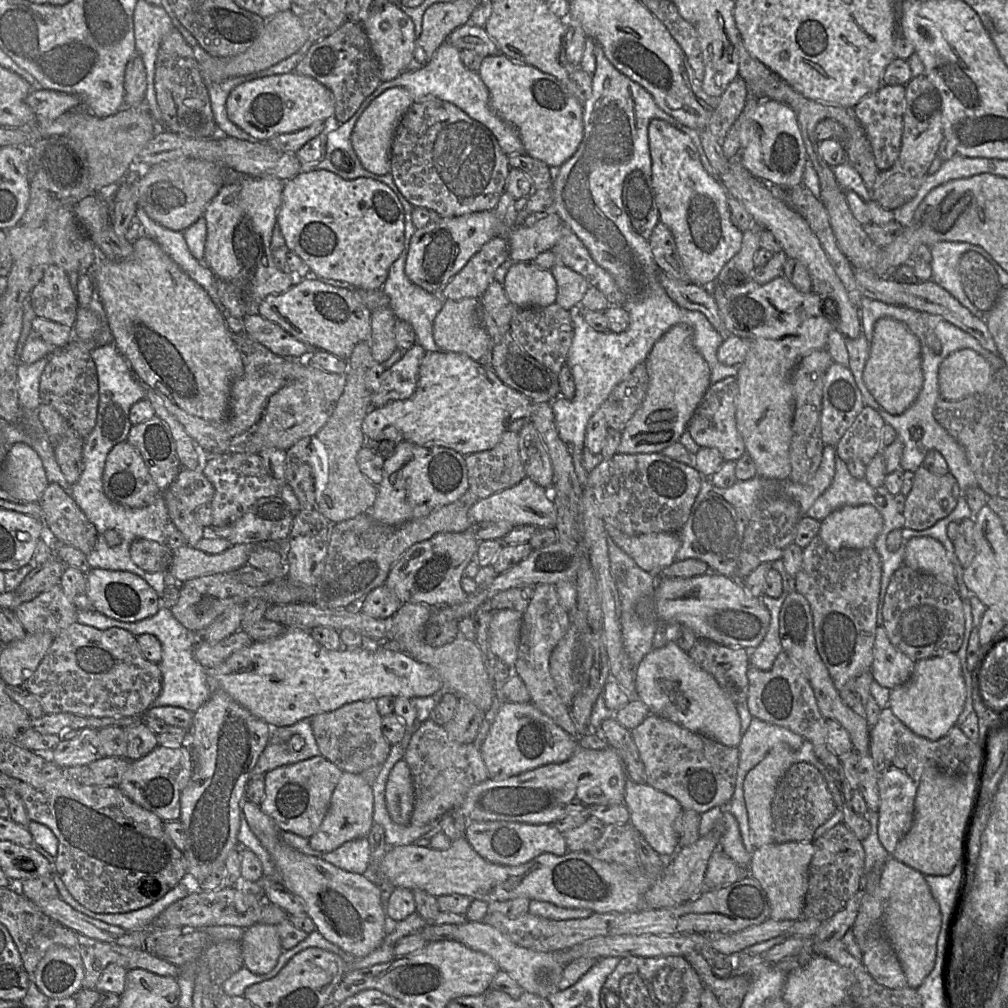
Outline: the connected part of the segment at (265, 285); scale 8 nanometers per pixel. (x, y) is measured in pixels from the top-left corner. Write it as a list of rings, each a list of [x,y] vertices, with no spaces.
[[[244,176],[236,183],[223,185],[203,214],[207,225],[204,263],[218,279],[225,280],[240,290],[247,305],[247,314],[258,314],[263,299],[270,294],[284,293],[298,280],[289,271],[282,271],[275,266],[271,249],[272,232],[282,204],[284,182],[276,177]]]

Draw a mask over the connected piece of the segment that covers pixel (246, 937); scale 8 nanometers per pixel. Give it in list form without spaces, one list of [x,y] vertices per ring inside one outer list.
[[[260,923],[244,930],[241,948],[244,966],[254,974],[270,972],[283,952],[276,925]]]

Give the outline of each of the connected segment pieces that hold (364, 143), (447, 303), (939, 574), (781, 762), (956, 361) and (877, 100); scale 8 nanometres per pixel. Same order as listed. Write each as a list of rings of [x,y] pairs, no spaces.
[[[393,87],[375,98],[362,113],[352,131],[351,142],[365,169],[377,175],[391,173],[393,136],[403,115],[413,102],[414,100],[406,88]]]
[[[479,299],[445,300],[434,320],[433,339],[442,351],[466,354],[476,361],[482,359],[491,348],[492,343],[480,319]]]
[[[913,537],[905,549],[905,566],[928,573],[940,582],[958,590],[955,568],[948,559],[945,548],[931,537]]]
[[[786,743],[775,745],[743,781],[743,797],[748,817],[749,836],[754,849],[774,842],[771,805],[776,787],[786,771],[794,764],[793,751]]]
[[[972,349],[949,354],[940,364],[938,384],[941,399],[957,401],[983,392],[995,370],[990,363]]]
[[[883,85],[863,98],[853,109],[870,142],[875,163],[880,171],[890,169],[899,157],[902,146],[905,86]]]

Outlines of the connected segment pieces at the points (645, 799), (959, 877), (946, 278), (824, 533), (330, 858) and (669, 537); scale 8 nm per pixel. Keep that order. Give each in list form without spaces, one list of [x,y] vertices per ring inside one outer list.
[[[627,777],[624,804],[629,811],[629,823],[651,848],[664,859],[671,858],[678,849],[677,821],[682,808],[678,801],[647,783],[636,783]]]
[[[963,860],[958,862],[952,873],[947,876],[931,876],[924,875],[931,894],[938,903],[942,924],[940,932],[945,932],[949,929],[953,911],[959,900],[960,892],[964,882],[964,863]]]
[[[941,241],[937,242],[930,246],[932,254],[932,280],[949,292],[960,304],[969,309],[973,314],[983,317],[983,314],[971,303],[965,291],[962,287],[962,281],[959,274],[959,261],[961,256],[968,252],[974,251],[981,254],[978,250],[974,249],[974,245],[967,242],[950,242],[950,241]]]
[[[872,505],[844,506],[821,521],[818,536],[831,551],[874,547],[883,518]]]
[[[367,837],[343,843],[332,852],[322,853],[321,858],[345,871],[369,875],[370,846]]]
[[[605,524],[609,537],[645,571],[658,575],[660,570],[676,561],[681,546],[678,533],[649,533],[630,536],[618,528]]]

